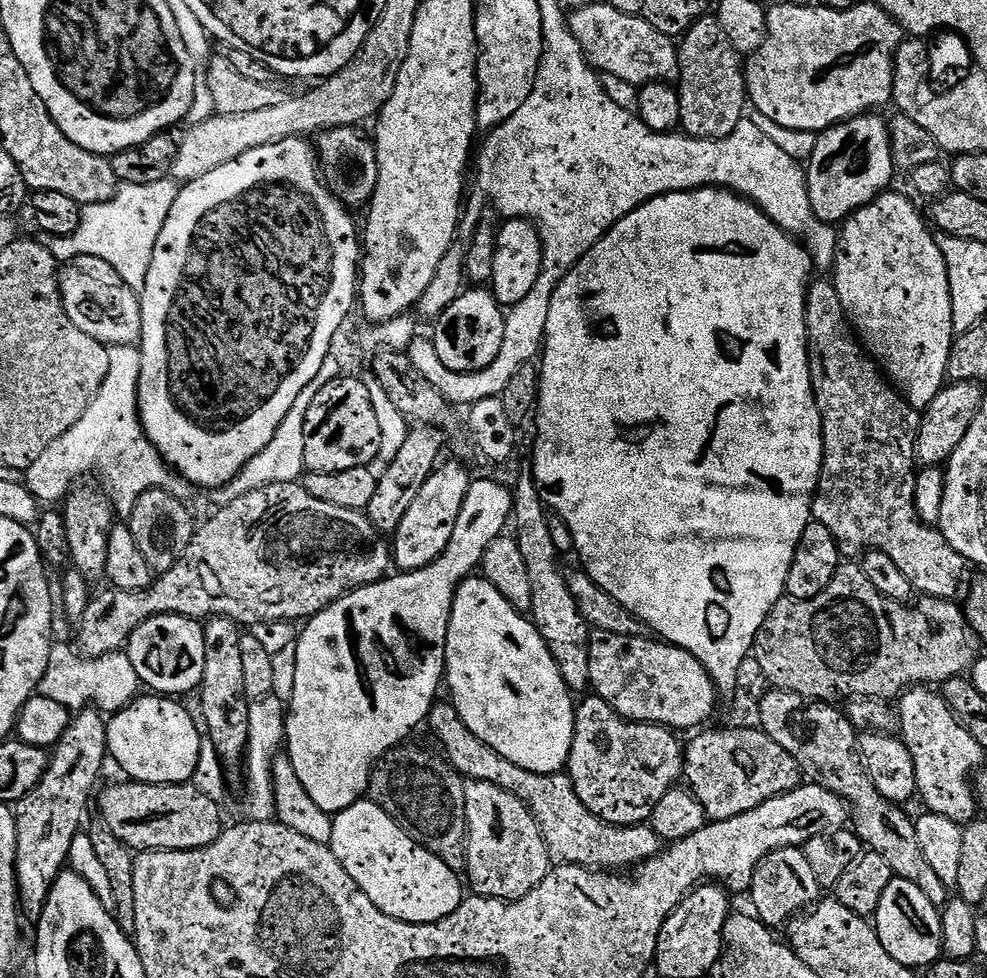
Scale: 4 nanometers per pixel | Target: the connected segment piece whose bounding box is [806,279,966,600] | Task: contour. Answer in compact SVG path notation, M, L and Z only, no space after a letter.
M813 279L808 285L808 297L806 298L806 326L808 327L808 361L810 362L810 374L812 375L812 389L818 402L818 410L822 418L822 430L824 431L824 465L820 471L820 485L812 498L812 514L815 523L826 526L830 534L834 534L837 544L841 549L857 554L865 550L881 552L906 574L906 578L912 583L913 589L917 593L925 592L926 595L932 596L936 600L952 600L955 592L959 590L960 583L964 580L964 561L955 550L946 542L946 538L939 530L939 527L931 524L924 524L916 515L914 506L914 486L916 485L916 473L918 465L916 462L916 431L920 429L921 413L912 408L904 401L904 397L896 391L895 387L886 379L883 371L878 367L875 360L864 350L864 345L860 343L853 327L848 323L848 315L842 310L842 298L838 298L838 290L831 279L816 280Z

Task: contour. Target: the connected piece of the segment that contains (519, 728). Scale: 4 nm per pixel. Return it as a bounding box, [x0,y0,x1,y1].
[444,578,576,774]

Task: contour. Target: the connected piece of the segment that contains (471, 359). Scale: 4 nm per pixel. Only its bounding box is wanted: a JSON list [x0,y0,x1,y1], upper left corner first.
[432,288,507,373]

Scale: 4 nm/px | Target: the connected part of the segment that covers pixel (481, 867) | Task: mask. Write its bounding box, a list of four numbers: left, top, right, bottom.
[464,780,550,900]

